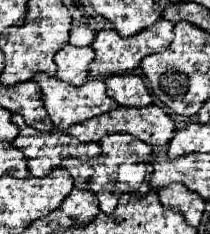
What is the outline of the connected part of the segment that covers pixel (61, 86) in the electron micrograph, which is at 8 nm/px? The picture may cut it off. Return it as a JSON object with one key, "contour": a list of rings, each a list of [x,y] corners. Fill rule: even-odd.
{"contour":[[[36,73],[34,75],[34,81],[40,85],[42,89],[42,99],[44,99],[44,107],[52,119],[52,123],[56,127],[60,127],[62,131],[68,129],[72,123],[80,123],[80,121],[86,121],[90,117],[96,117],[100,113],[106,113],[110,109],[116,109],[118,103],[112,101],[108,95],[106,95],[106,87],[104,87],[104,79],[90,79],[86,85],[82,87],[76,87],[76,85],[70,85],[66,81],[60,81],[58,77],[50,77],[46,73]]]}

